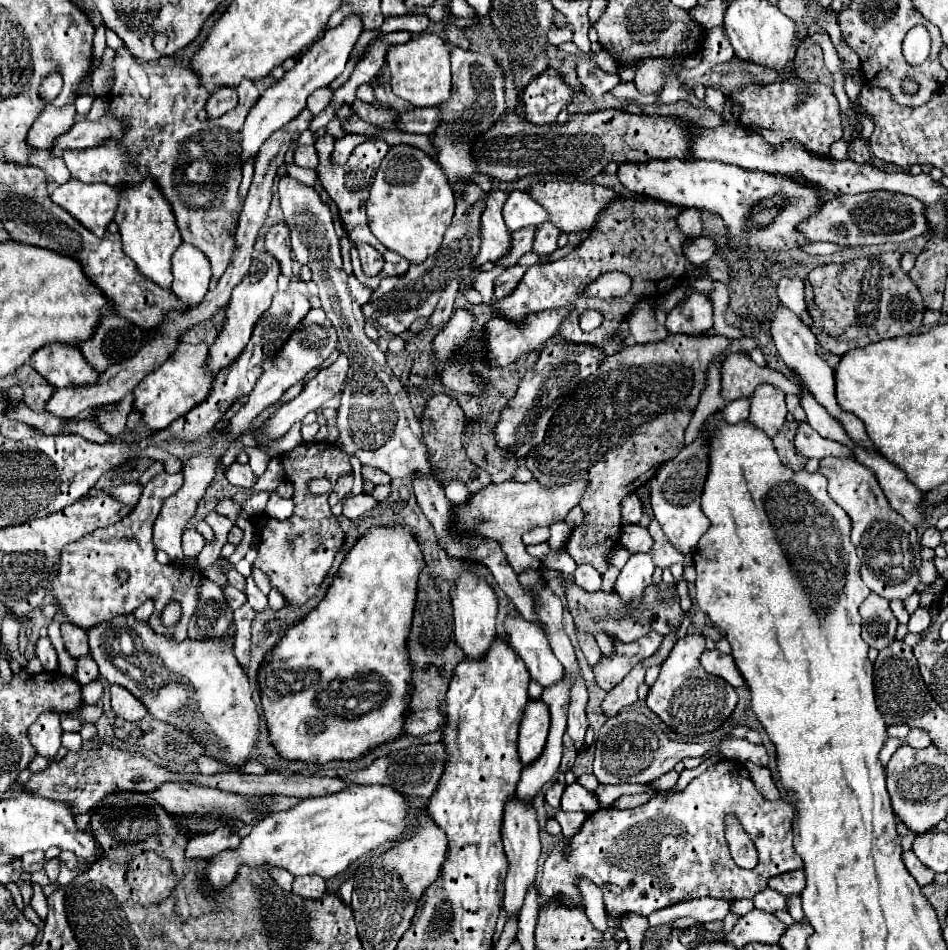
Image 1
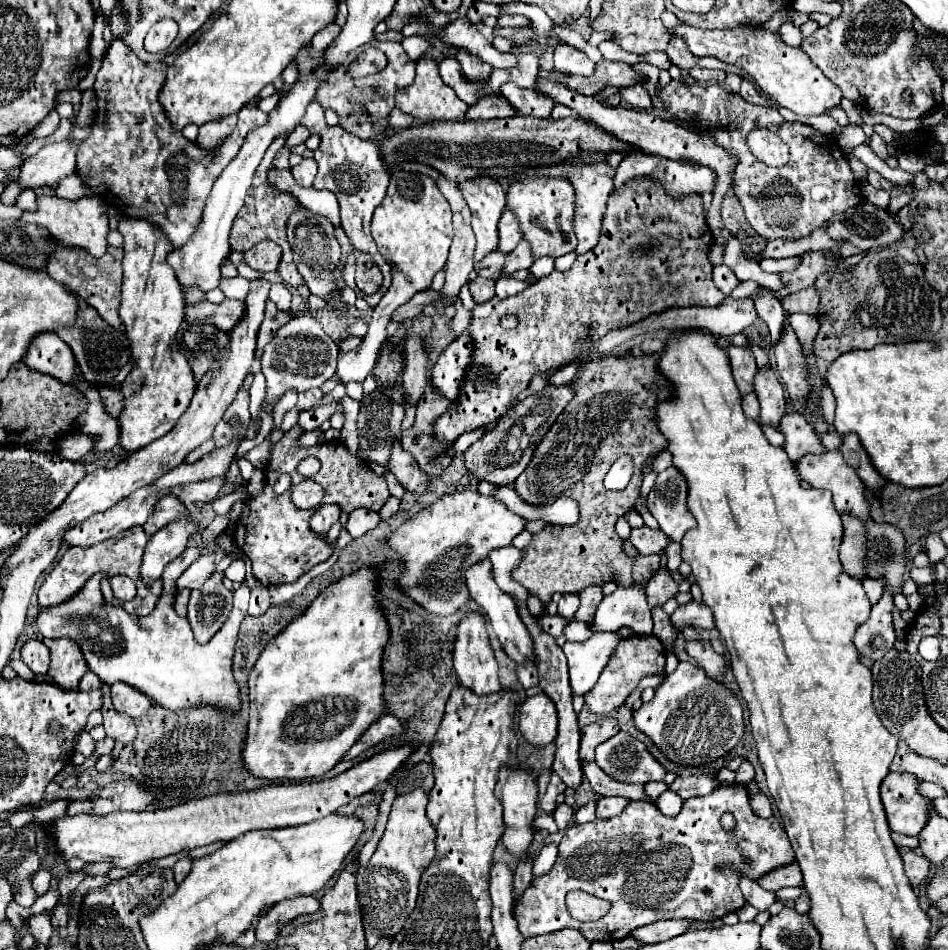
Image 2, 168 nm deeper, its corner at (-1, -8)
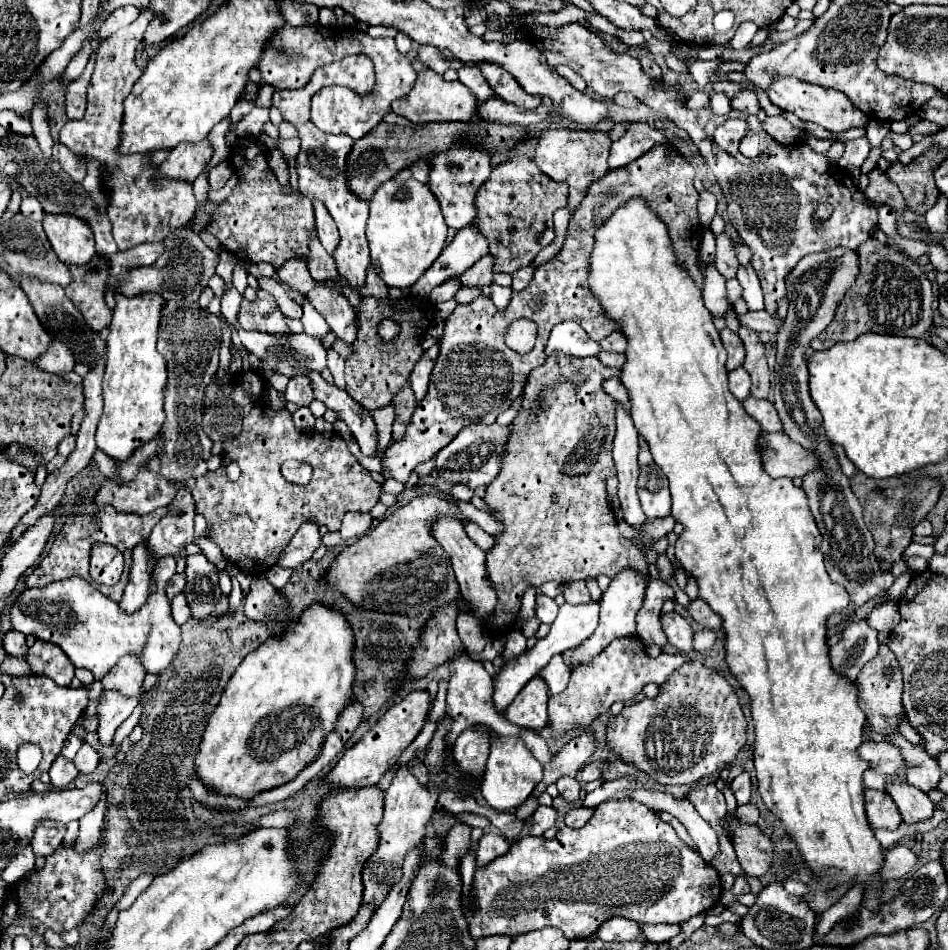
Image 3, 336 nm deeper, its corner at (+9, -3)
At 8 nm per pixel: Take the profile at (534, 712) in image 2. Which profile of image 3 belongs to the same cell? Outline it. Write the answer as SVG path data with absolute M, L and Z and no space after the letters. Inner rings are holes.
M535 676L507 706L505 716L511 724L539 732L547 726L547 700L549 688L541 676Z

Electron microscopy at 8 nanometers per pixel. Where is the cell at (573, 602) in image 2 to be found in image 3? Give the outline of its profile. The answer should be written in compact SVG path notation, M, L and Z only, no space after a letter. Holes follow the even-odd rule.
M539 594L537 596L537 618L543 622L543 624L553 624L553 620L555 620L555 616L557 616L557 602L553 600L553 598L549 598L549 596L543 596L543 594Z

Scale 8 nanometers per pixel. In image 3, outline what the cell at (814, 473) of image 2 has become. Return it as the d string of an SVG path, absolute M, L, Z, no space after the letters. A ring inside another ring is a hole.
M763 432L761 444L767 446L763 452L763 466L773 478L803 478L819 466L813 452L801 448L801 444L789 440L789 436L783 432Z

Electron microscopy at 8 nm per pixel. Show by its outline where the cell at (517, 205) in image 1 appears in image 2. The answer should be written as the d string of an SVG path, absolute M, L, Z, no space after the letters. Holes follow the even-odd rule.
M509 209L503 211L497 231L499 231L499 247L497 247L497 251L511 253L511 249L515 249L515 245L519 245L521 233L519 233L519 221L515 221L515 215Z

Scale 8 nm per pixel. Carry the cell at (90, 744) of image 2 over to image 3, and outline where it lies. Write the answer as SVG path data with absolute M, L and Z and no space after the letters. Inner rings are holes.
M83 744L73 762L75 762L75 766L77 766L77 770L81 774L91 774L97 768L97 764L99 764L99 756L93 752L93 748Z

